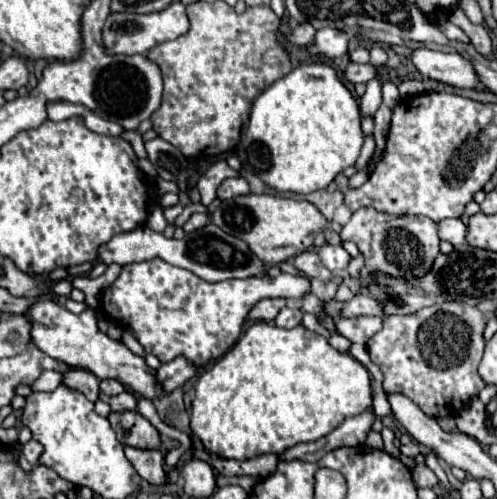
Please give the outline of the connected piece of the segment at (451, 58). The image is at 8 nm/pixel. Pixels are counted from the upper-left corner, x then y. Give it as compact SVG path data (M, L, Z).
M416 49L412 63L424 77L442 81L460 89L476 89L480 85L474 65L460 53L440 53L430 49Z

